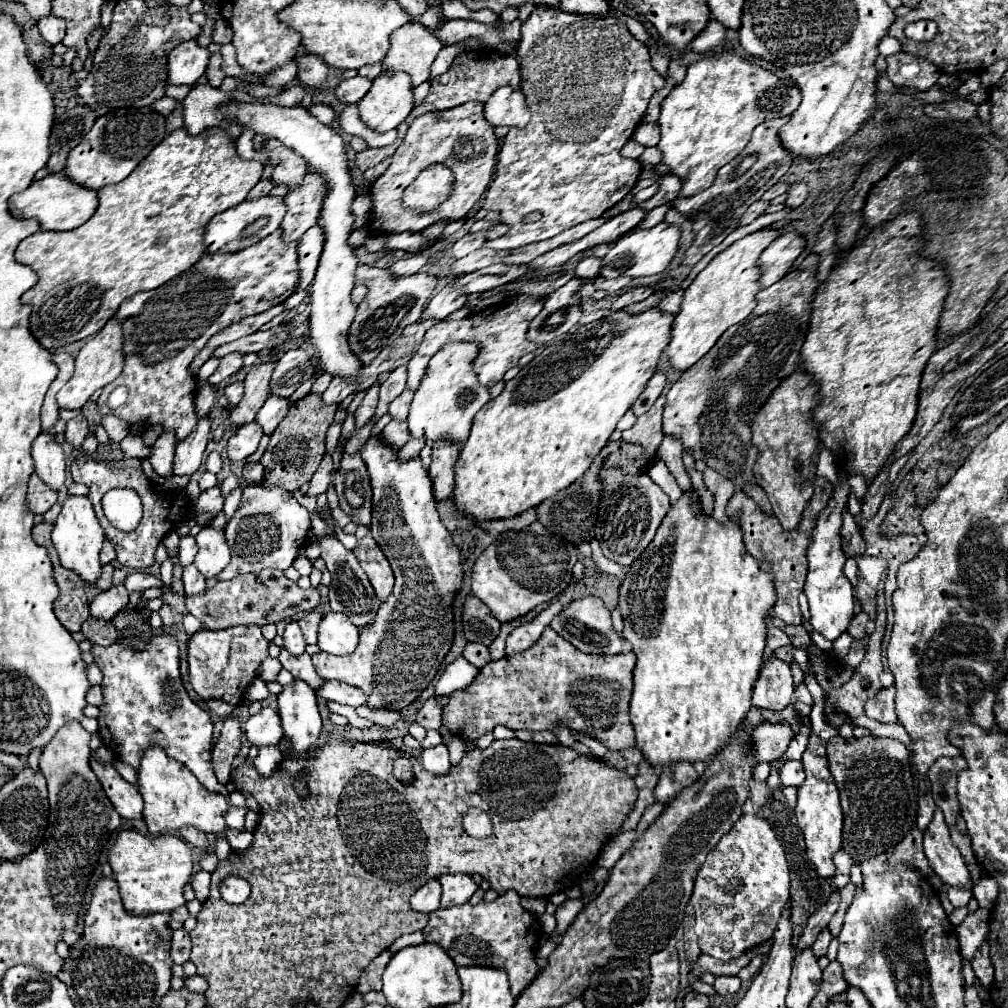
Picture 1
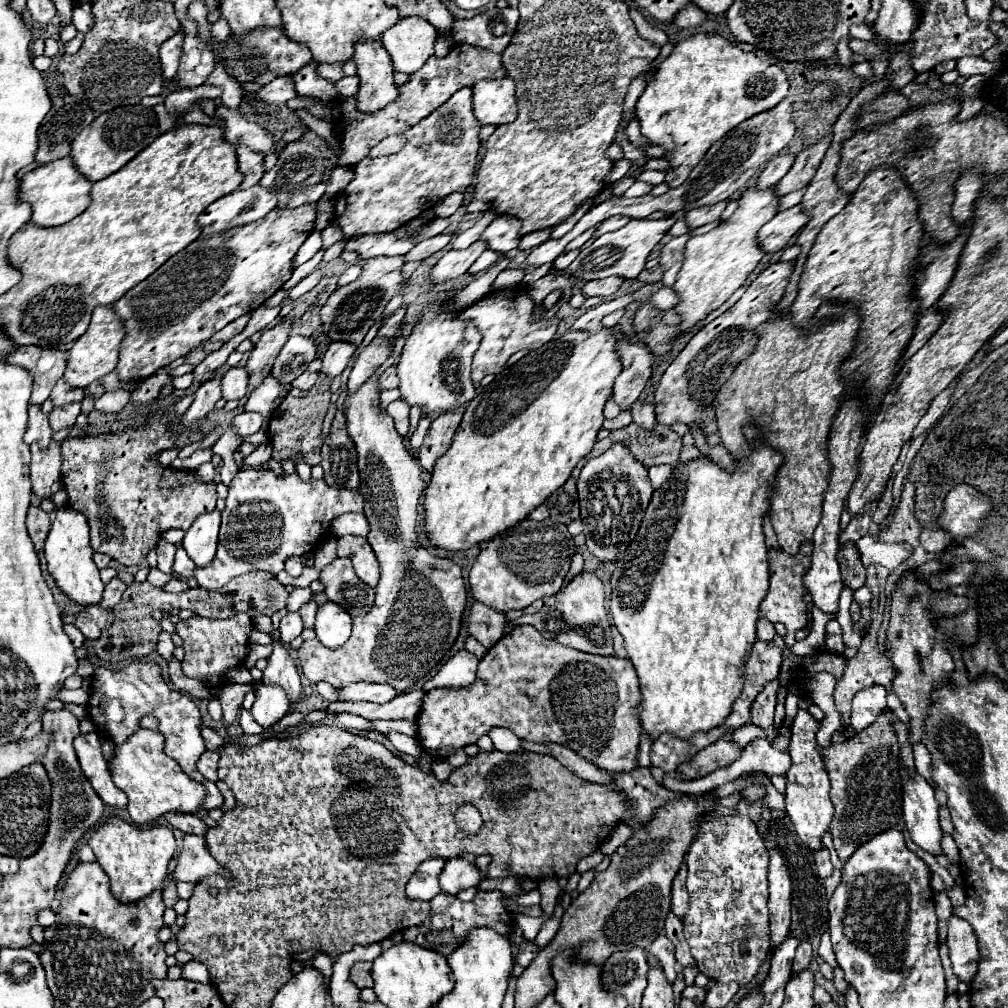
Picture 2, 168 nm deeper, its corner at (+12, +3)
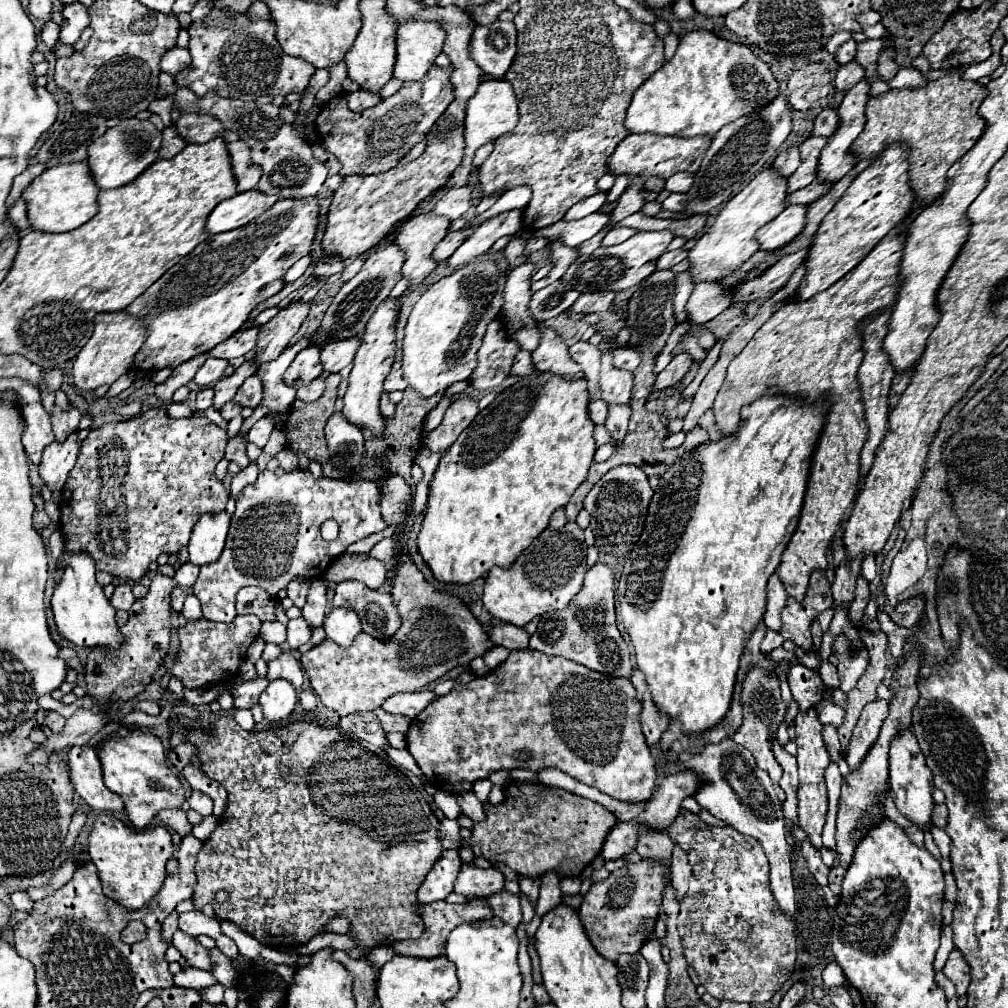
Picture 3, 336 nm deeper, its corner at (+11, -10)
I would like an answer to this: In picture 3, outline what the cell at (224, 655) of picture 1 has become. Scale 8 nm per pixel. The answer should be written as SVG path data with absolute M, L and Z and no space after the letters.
M239 615L233 623L213 623L209 619L185 621L177 627L179 635L179 655L169 665L169 673L177 677L187 689L201 689L221 681L233 681L239 675L239 665L245 657L249 643L259 637L261 621L253 615Z

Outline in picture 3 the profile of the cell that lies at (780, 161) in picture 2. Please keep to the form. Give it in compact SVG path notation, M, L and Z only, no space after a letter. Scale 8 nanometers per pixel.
M787 147L787 149L783 149L783 151L777 155L777 159L773 161L773 167L777 167L777 171L783 173L785 177L789 177L799 165L801 165L799 147Z

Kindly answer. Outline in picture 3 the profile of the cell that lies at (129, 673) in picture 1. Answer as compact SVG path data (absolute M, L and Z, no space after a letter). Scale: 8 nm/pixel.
M193 791L193 793L191 793L191 797L187 799L187 803L191 805L191 809L199 811L203 817L213 815L213 799L211 799L211 797L207 797L207 795L203 795L203 793Z

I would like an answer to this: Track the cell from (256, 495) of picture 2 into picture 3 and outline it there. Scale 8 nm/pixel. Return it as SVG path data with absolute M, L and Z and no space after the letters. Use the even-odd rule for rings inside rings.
M275 469L275 471L261 471L257 481L253 485L247 485L239 495L237 495L237 509L231 519L229 535L227 535L227 545L213 565L203 565L201 573L193 585L193 593L201 599L203 605L203 617L209 621L221 621L221 623L231 623L237 617L235 611L235 595L241 587L261 587L273 597L285 589L295 577L301 579L317 579L323 577L329 563L333 563L339 555L345 553L345 549L363 539L369 537L371 533L383 531L387 523L381 517L381 489L373 481L339 481L339 479L329 479L329 477L319 477L315 479L311 471L303 469ZM327 519L335 519L339 523L339 537L335 541L323 541L321 537L321 525Z

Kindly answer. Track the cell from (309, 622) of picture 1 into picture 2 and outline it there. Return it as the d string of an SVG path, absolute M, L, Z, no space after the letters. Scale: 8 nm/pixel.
M310 600L310 602L306 602L300 610L298 610L298 614L302 616L302 622L304 622L304 628L312 628L314 626L314 616L316 616L316 602L314 600Z

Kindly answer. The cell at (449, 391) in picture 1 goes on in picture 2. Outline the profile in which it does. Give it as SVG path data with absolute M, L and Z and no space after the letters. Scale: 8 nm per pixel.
M446 294L432 298L432 304L424 310L416 328L408 336L402 358L398 362L400 394L410 406L420 406L424 416L454 412L476 398L476 388L470 378L472 356L480 344L480 332L472 322L456 320L454 314L440 312L446 302Z

